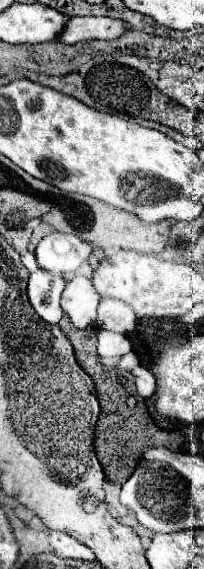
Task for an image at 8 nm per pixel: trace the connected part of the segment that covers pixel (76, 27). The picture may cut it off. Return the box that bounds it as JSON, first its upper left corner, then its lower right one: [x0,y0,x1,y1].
[63,17,127,43]

